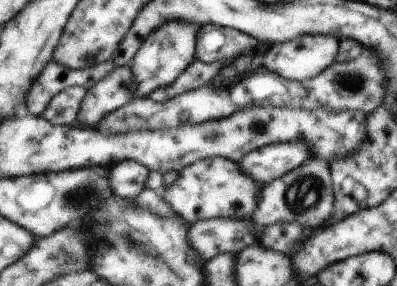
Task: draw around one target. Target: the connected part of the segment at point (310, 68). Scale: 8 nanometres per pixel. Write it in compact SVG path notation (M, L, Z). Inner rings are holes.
M306 34L288 42L270 43L270 50L264 56L264 67L292 81L311 80L331 68L338 61L341 40L324 34Z

